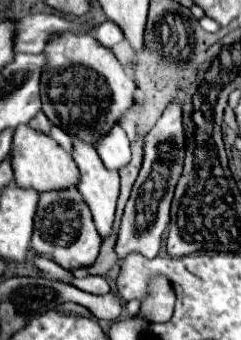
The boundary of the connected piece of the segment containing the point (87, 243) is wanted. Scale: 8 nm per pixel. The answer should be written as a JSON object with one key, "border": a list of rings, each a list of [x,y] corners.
{"border":[[[77,189],[51,191],[39,195],[39,207],[35,213],[35,231],[31,239],[31,249],[39,255],[49,255],[63,269],[91,267],[101,247],[101,237],[93,225],[91,211],[81,199]]]}

